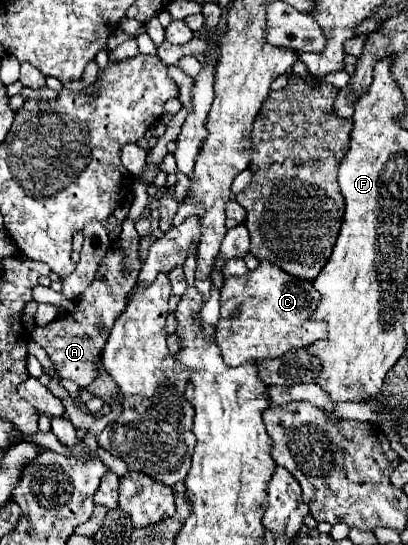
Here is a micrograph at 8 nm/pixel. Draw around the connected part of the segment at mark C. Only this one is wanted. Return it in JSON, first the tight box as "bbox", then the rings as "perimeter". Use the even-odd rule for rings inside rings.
{"bbox":[216,261,326,367],"perimeter":[[[262,261],[254,271],[242,277],[226,277],[220,297],[220,321],[216,323],[216,341],[222,349],[222,357],[230,367],[238,367],[244,361],[262,363],[266,357],[282,357],[286,351],[294,351],[304,345],[312,345],[326,333],[322,321],[312,321],[312,315],[320,303],[320,293],[314,289],[312,281],[298,279],[270,261]]]}

